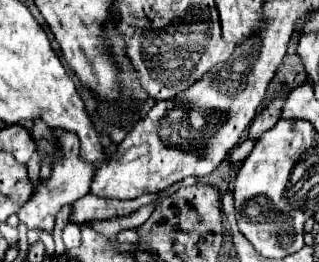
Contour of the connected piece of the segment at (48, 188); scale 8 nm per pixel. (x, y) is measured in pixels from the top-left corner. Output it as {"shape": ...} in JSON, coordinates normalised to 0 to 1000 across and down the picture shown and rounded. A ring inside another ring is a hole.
{"shape":[[[194,511],[182,527],[182,550],[188,550],[188,573],[194,573],[194,611],[169,618],[163,626],[163,649],[132,672],[107,718],[107,740],[75,771],[75,786],[63,794],[56,809],[56,832],[69,855],[82,855],[88,878],[138,878],[138,885],[163,885],[169,870],[169,832],[182,817],[182,802],[207,779],[226,779],[251,756],[263,756],[282,725],[282,687],[295,672],[295,626],[282,618],[263,618],[251,603],[251,542],[245,527],[232,527],[238,511]]]}

